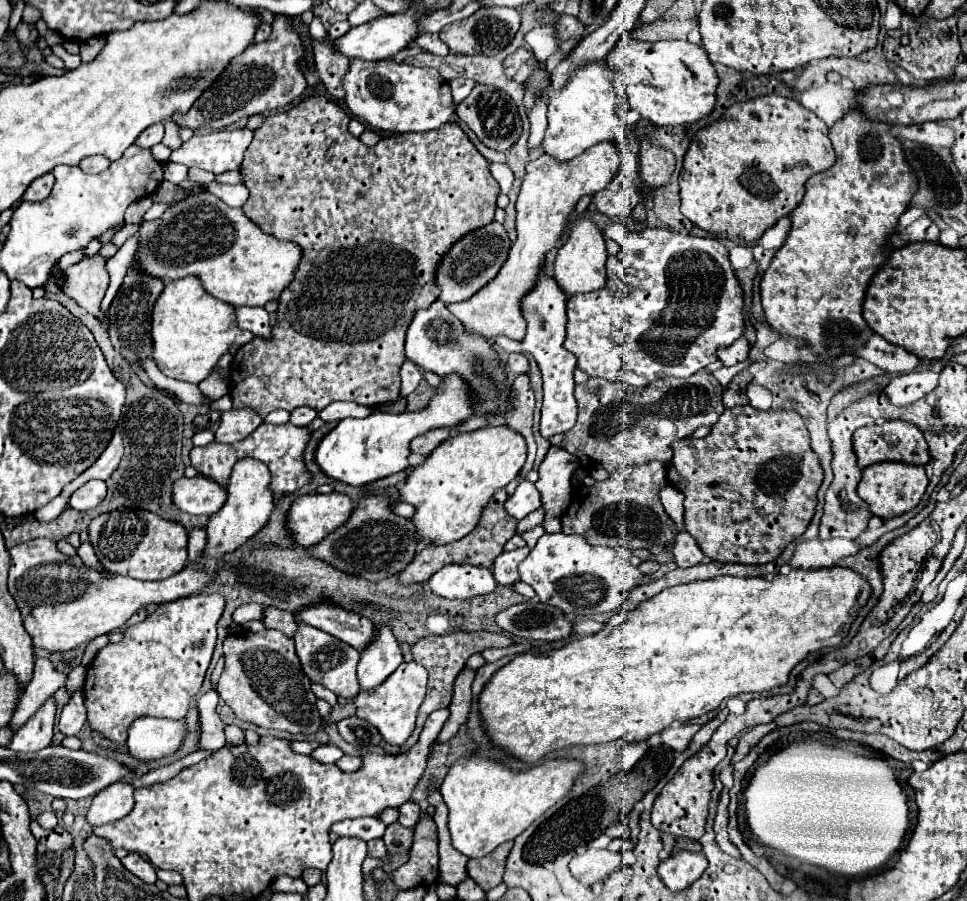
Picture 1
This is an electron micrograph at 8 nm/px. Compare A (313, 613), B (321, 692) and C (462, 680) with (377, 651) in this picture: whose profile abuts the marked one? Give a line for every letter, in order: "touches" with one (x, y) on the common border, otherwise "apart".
A: touches (372, 640)
B: apart
C: apart

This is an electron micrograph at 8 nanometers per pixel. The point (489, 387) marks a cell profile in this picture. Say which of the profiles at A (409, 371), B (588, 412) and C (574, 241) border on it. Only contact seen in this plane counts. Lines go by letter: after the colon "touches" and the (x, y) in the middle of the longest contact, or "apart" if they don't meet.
A: touches (415, 364)
B: apart
C: apart

